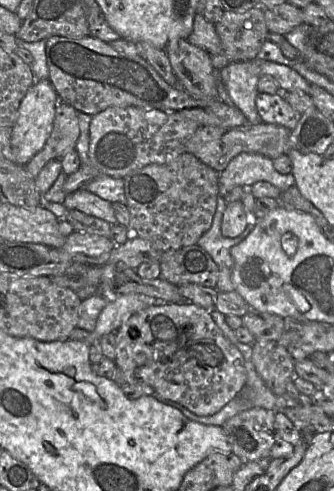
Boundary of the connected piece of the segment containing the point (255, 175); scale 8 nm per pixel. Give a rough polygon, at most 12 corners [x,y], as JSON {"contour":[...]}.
{"contour":[[240,153],[219,173],[219,194],[269,182],[282,192],[295,185],[273,159]]}

